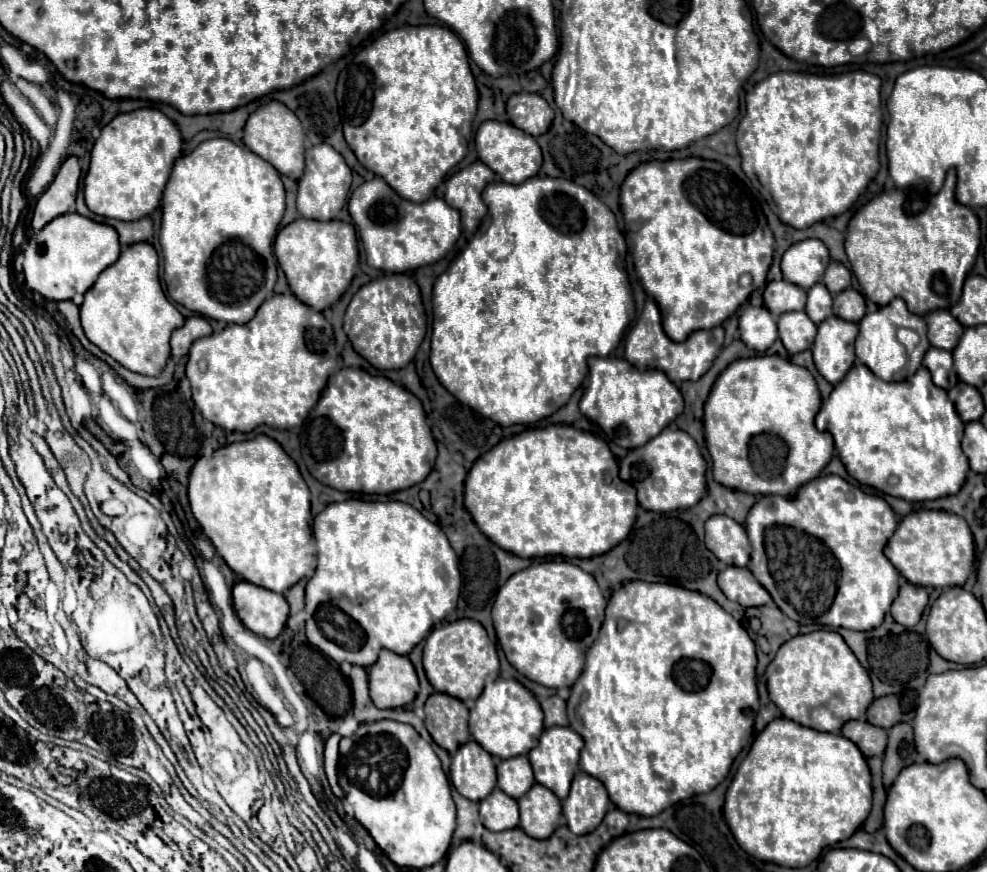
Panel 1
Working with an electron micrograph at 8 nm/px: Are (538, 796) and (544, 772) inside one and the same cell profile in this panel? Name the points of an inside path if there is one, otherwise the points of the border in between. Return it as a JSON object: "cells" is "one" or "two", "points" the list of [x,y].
{"cells":"two","points":[[535,783],[543,784],[546,788],[548,788],[548,790],[552,790],[552,792],[555,792],[556,796],[559,797],[561,801]]}

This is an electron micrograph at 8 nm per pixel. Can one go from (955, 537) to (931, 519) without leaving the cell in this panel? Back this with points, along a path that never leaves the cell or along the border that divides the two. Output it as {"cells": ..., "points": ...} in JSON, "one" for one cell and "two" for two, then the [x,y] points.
{"cells":"one","points":[[942,528]]}

